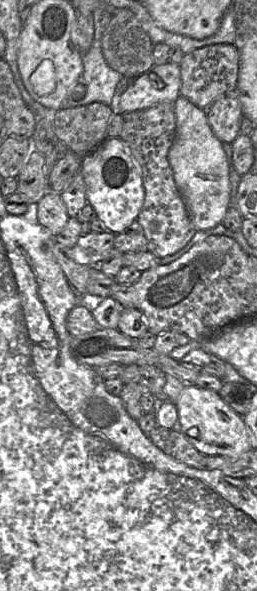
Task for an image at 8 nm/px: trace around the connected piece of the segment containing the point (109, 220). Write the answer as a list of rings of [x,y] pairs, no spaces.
[[[106,138],[108,141],[103,146],[98,146],[91,153],[82,157],[81,174],[86,187],[86,198],[95,213],[109,231],[113,234],[119,234],[130,226],[143,207],[145,191],[143,186],[142,172],[133,159],[127,145],[120,138]]]

